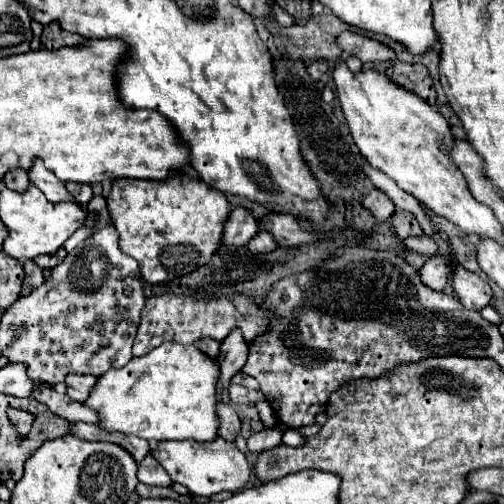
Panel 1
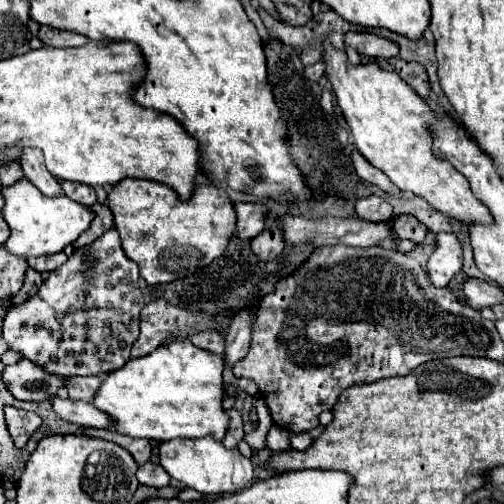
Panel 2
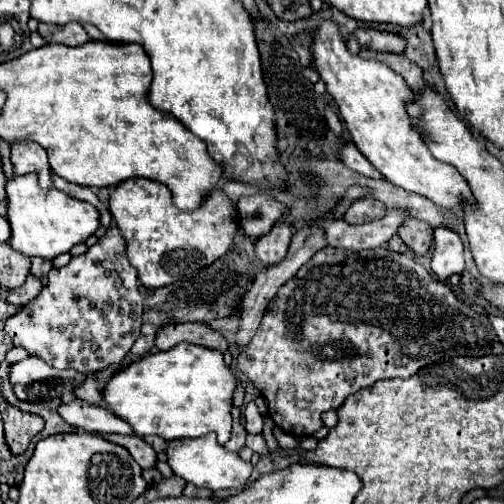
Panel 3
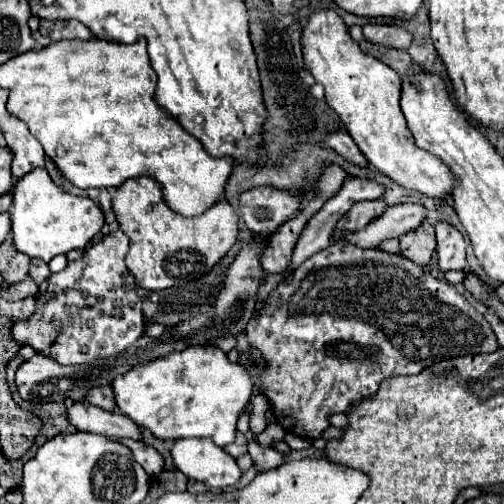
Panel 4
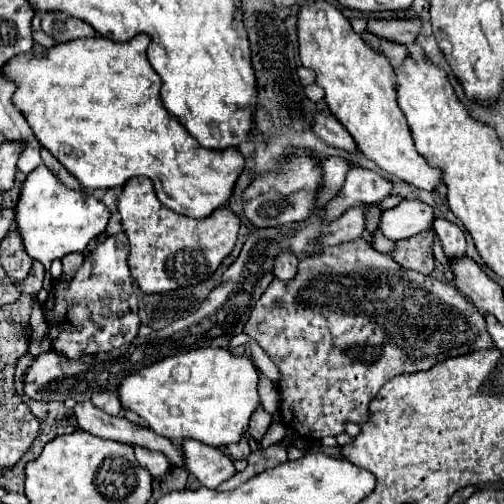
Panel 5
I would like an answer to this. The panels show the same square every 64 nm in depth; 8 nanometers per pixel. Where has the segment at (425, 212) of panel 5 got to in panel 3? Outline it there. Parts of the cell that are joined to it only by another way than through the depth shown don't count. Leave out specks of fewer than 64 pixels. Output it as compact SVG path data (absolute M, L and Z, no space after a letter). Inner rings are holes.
M390 210L384 218L374 220L370 224L352 226L344 220L324 222L324 232L330 246L348 248L348 250L364 250L364 248L380 248L384 246L408 220L410 214L406 210Z

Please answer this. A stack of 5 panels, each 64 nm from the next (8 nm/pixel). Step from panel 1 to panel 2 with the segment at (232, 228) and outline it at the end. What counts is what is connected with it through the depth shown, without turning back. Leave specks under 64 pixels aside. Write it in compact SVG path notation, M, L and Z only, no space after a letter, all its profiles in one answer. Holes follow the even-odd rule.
M236 202L236 236L240 240L256 238L268 224L268 206L262 202Z

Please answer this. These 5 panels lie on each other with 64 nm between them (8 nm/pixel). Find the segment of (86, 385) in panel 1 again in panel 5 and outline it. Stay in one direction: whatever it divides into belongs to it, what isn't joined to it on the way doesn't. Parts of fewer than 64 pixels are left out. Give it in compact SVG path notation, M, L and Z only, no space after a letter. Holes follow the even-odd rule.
M96 392L92 396L92 404L102 408L110 416L120 416L120 412L122 412L122 404L114 392Z

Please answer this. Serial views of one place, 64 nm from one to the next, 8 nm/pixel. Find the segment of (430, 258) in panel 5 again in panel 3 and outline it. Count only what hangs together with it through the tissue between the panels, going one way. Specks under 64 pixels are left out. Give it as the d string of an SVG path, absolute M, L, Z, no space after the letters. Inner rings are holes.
M416 218L408 220L408 222L402 226L402 230L400 230L402 242L408 246L408 250L410 250L416 258L422 258L422 256L428 254L428 250L430 250L430 246L432 246L432 232L434 232L434 228L432 228L428 222L416 220Z

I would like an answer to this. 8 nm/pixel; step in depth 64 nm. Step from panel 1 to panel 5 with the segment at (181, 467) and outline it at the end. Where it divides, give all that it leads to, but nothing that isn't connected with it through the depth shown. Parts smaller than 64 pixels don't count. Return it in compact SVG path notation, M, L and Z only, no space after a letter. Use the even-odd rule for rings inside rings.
M184 440L182 448L188 472L208 488L218 488L236 474L232 458L218 448L212 448L204 442L200 444L200 440Z

